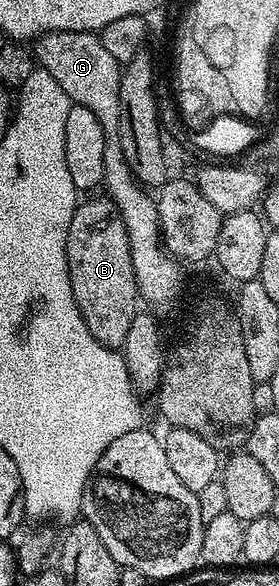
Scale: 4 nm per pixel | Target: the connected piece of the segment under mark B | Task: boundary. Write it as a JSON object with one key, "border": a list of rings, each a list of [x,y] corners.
{"border":[[[100,196],[76,205],[69,224],[67,263],[69,284],[73,284],[73,300],[81,310],[85,328],[93,332],[93,340],[121,348],[125,345],[125,336],[129,336],[129,324],[133,324],[133,316],[137,313],[135,302],[140,301],[140,296],[135,284],[129,236],[119,209],[110,198]]]}

